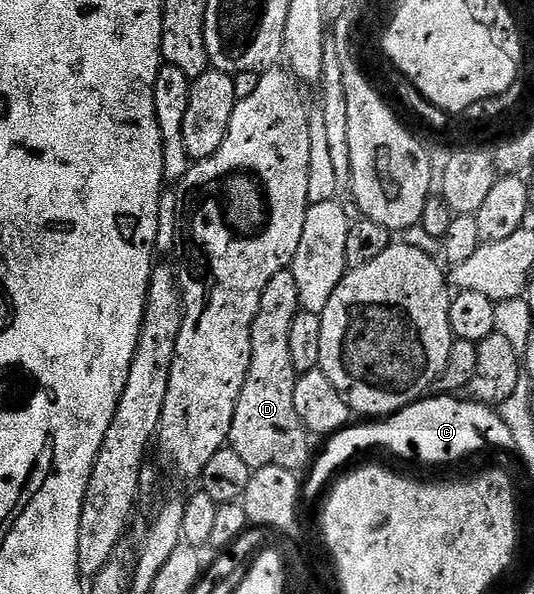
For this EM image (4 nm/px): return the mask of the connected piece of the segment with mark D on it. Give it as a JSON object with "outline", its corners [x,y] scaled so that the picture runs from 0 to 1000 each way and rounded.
{"outline":[[[534,455],[513,461],[487,497],[483,525],[468,556],[468,589],[464,596],[464,621],[453,643],[453,657],[442,672],[434,709],[427,714],[425,753],[453,771],[470,791],[491,786],[532,786],[552,796],[577,774],[579,736],[567,719],[558,717],[552,694],[547,689],[547,652],[551,645],[551,614],[539,596],[539,562],[547,542],[558,530],[554,483],[547,473],[545,456]]]}

